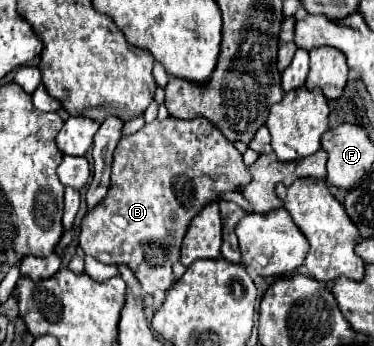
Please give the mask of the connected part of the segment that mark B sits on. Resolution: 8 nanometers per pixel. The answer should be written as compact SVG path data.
M167 118L163 122L159 120L153 120L151 124L145 124L139 132L131 134L131 136L123 136L115 148L115 160L113 160L113 172L111 172L111 186L109 186L109 192L105 196L105 200L93 208L89 214L83 216L81 220L81 234L79 234L79 246L83 248L83 252L87 256L93 256L97 258L99 262L103 264L127 264L133 274L137 276L137 280L141 282L141 288L143 288L143 294L155 294L157 290L161 292L167 292L175 278L173 278L173 272L171 272L171 266L179 260L179 250L181 250L181 242L183 242L183 236L189 228L189 222L211 202L219 202L221 200L221 194L223 192L241 192L243 186L247 186L251 182L251 174L247 172L247 166L243 164L243 156L237 152L237 148L229 142L229 140L223 140L223 134L213 126L209 124L209 120L175 120L175 118Z

